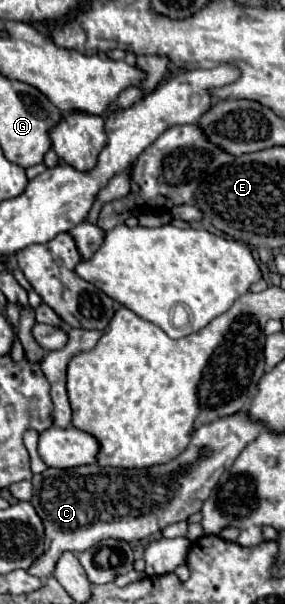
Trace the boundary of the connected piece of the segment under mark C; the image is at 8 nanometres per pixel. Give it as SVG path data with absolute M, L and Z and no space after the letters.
M243 409L235 415L201 425L193 433L191 445L163 465L153 465L149 469L117 469L93 463L75 469L45 469L43 473L33 475L31 505L43 521L47 549L27 571L45 579L53 575L55 565L65 551L79 555L109 537L139 541L157 535L171 523L185 521L189 515L201 511L203 501L207 501L223 471L233 465L239 453L255 441L265 427L263 421L251 419Z

